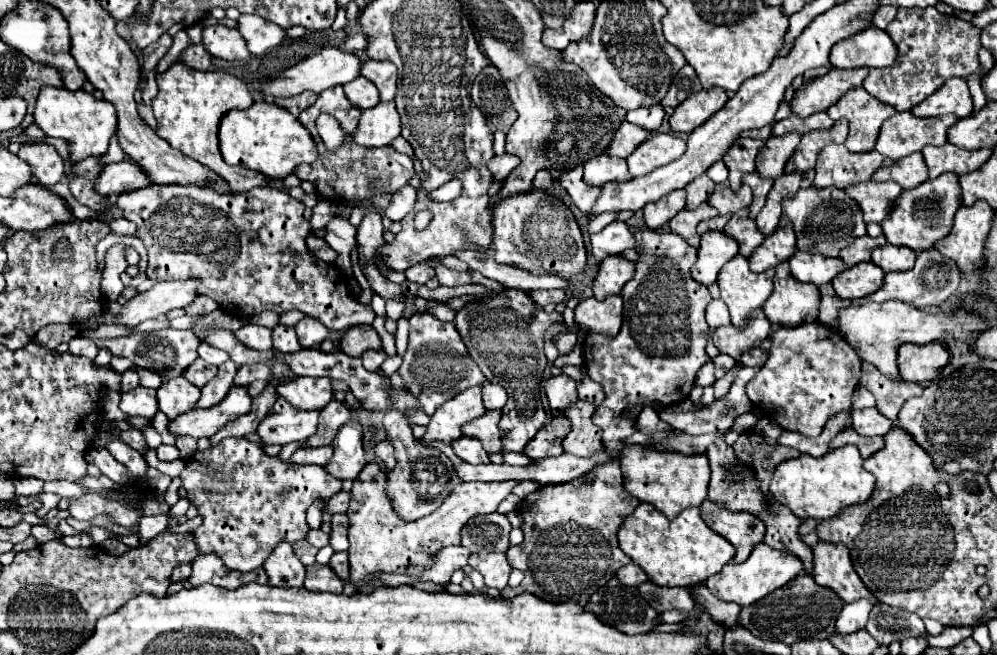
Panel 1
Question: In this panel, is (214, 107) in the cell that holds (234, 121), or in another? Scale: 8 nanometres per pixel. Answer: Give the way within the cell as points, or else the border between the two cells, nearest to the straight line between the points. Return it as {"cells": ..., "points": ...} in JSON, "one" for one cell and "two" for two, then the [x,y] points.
{"cells":"two","points":[[254,101],[254,104],[249,109],[233,110],[221,120],[218,141],[220,142],[223,160],[227,164],[248,168],[256,172]]}

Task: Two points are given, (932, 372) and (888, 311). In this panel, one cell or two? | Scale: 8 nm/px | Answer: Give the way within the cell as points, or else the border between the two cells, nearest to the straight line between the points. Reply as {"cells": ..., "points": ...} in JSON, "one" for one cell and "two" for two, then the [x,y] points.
{"cells":"two","points":[[902,379],[899,372],[897,360],[899,348],[903,344],[911,343],[925,345],[934,342],[946,343]]}

